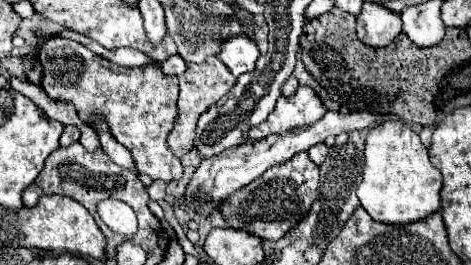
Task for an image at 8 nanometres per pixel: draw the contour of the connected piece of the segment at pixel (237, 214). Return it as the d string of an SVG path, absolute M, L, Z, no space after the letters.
M299 152L297 156L293 156L293 160L269 168L249 186L229 196L225 206L221 206L221 214L231 228L245 230L263 240L279 240L285 232L289 232L295 224L299 224L305 218L313 200L317 198L317 186L319 186L317 164L309 160L307 152Z

